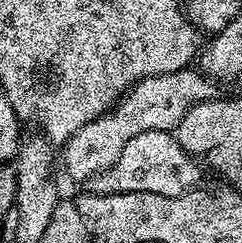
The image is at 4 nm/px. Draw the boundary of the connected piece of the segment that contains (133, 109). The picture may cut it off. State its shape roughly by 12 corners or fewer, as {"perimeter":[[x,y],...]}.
{"perimeter":[[194,67],[143,78],[59,152],[87,182],[147,130],[173,132],[218,85]]}

